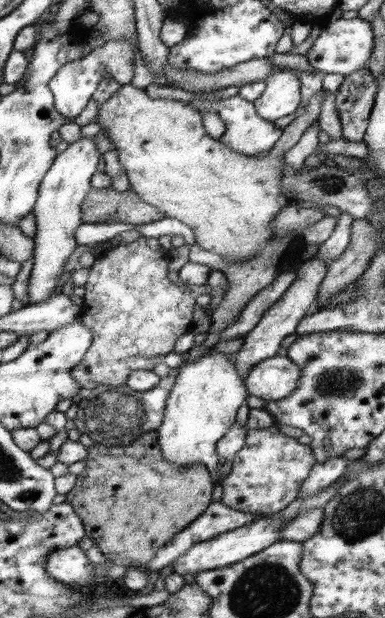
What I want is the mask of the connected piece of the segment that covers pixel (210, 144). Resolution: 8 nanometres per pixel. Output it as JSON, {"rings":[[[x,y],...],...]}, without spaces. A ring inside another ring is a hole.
{"rings":[[[130,84],[120,88],[100,109],[95,123],[101,124],[102,130],[117,150],[123,169],[128,175],[131,189],[140,198],[155,206],[166,217],[176,218],[192,228],[195,244],[200,248],[213,251],[220,257],[248,257],[254,255],[260,245],[272,237],[272,221],[284,207],[281,194],[283,179],[283,154],[292,148],[306,129],[317,120],[321,100],[330,92],[322,88],[308,101],[304,111],[297,113],[296,119],[283,129],[282,136],[264,158],[249,157],[227,146],[220,140],[208,136],[203,125],[203,116],[193,106],[184,101],[152,99],[144,88]]]}

